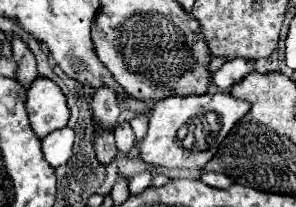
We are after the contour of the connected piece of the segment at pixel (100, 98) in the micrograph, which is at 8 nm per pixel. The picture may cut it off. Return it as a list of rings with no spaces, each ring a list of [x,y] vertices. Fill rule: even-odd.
[[[100,88],[100,92],[94,92],[90,106],[94,112],[94,122],[102,130],[114,130],[114,124],[118,122],[118,116],[122,112],[116,104],[116,94],[108,92],[108,88]]]

